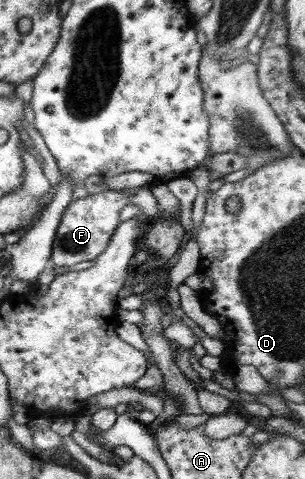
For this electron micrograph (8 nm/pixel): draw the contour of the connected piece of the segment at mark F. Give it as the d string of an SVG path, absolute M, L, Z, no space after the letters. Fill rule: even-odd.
M136 189L132 191L104 191L96 195L88 195L84 199L76 199L66 207L66 211L62 215L60 225L58 226L56 238L54 239L51 259L54 265L58 267L70 267L76 265L80 261L92 261L106 251L114 230L120 225L121 210L130 204L130 196L136 193Z

